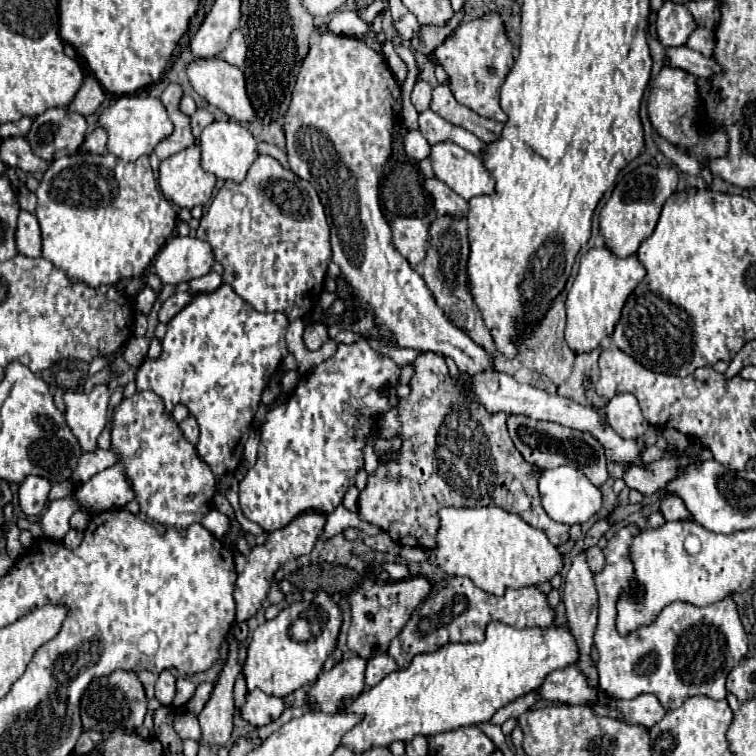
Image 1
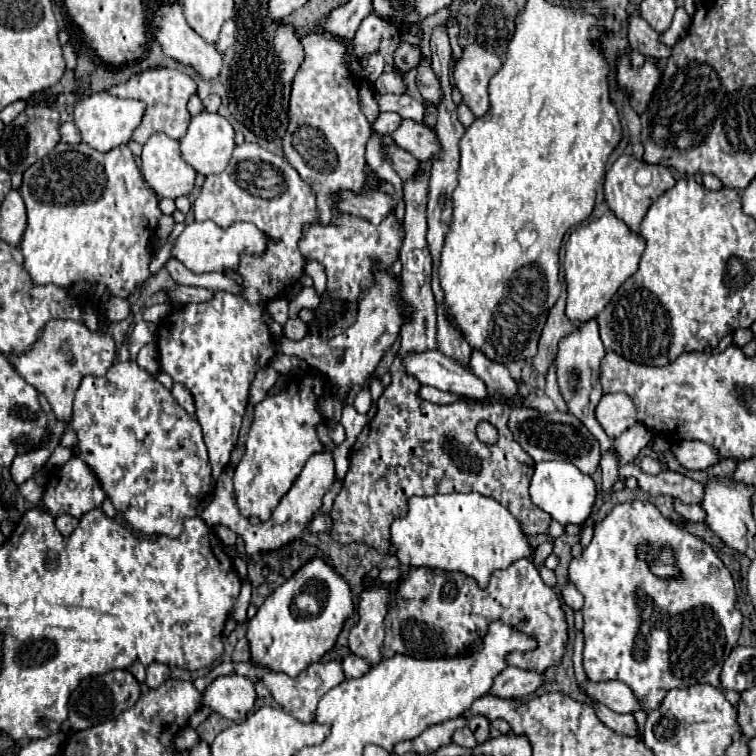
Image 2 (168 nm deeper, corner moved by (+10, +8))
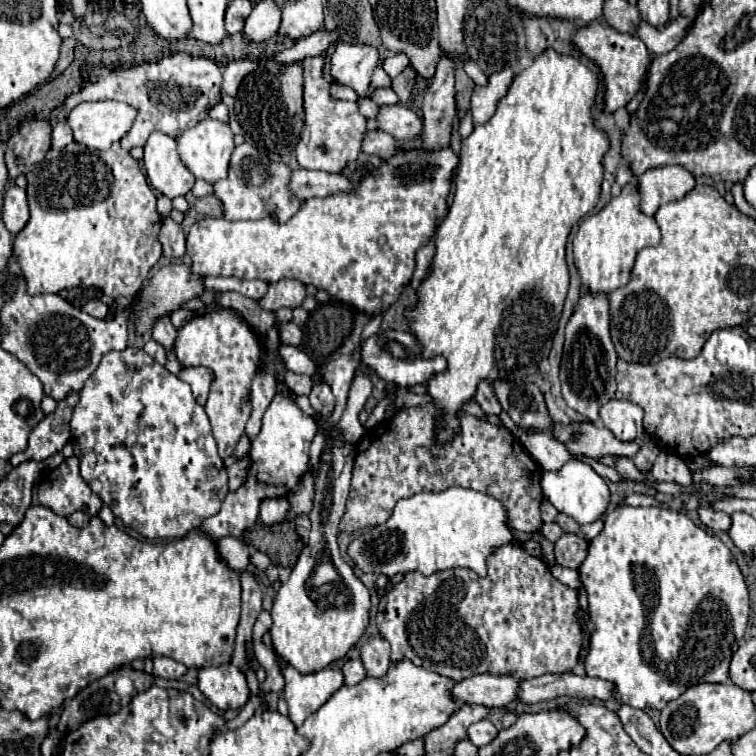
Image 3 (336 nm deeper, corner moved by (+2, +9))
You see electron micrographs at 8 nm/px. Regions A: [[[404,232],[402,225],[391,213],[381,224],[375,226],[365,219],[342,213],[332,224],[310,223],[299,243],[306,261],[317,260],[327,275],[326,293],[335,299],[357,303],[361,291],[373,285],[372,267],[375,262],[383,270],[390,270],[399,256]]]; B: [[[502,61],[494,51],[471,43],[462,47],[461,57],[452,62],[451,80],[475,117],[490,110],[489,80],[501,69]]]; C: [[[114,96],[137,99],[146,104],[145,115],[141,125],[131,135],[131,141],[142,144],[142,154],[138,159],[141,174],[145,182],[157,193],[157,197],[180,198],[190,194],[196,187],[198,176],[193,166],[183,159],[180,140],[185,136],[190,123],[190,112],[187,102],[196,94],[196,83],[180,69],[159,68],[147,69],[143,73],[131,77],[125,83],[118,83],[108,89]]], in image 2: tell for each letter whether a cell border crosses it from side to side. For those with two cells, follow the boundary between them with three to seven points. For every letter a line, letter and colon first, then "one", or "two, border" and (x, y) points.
A: one
B: one
C: two, border (179, 141), (165, 133), (154, 132), (144, 142), (144, 145)

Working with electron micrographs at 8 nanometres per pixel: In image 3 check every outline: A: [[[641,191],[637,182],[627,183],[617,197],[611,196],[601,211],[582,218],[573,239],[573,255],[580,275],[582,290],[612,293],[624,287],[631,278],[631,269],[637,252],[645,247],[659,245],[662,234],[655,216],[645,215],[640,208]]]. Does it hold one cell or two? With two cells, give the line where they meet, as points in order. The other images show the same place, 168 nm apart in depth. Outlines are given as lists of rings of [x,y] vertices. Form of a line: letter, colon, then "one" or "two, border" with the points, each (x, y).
A: one

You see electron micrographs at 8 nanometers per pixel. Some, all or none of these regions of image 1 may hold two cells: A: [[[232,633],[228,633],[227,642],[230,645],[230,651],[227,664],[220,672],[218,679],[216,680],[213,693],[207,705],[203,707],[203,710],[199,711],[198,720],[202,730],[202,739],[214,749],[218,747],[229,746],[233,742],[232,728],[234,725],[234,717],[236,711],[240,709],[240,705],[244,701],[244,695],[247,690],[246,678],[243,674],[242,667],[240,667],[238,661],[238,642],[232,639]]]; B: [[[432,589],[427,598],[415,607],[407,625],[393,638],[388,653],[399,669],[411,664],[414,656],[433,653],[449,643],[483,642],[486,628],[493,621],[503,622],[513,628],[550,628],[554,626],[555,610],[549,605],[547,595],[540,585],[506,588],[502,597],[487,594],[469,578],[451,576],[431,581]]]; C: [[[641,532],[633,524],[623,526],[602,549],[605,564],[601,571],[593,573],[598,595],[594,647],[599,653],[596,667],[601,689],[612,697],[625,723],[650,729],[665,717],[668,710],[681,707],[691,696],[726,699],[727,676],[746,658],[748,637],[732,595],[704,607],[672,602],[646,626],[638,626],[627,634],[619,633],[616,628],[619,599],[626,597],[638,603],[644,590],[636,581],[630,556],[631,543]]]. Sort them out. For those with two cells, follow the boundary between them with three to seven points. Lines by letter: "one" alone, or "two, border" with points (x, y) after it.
A: two, border (241, 670), (233, 684), (233, 705), (237, 709)
B: one
C: two, border (613, 700), (616, 698), (630, 699), (639, 693), (652, 693), (667, 710)

